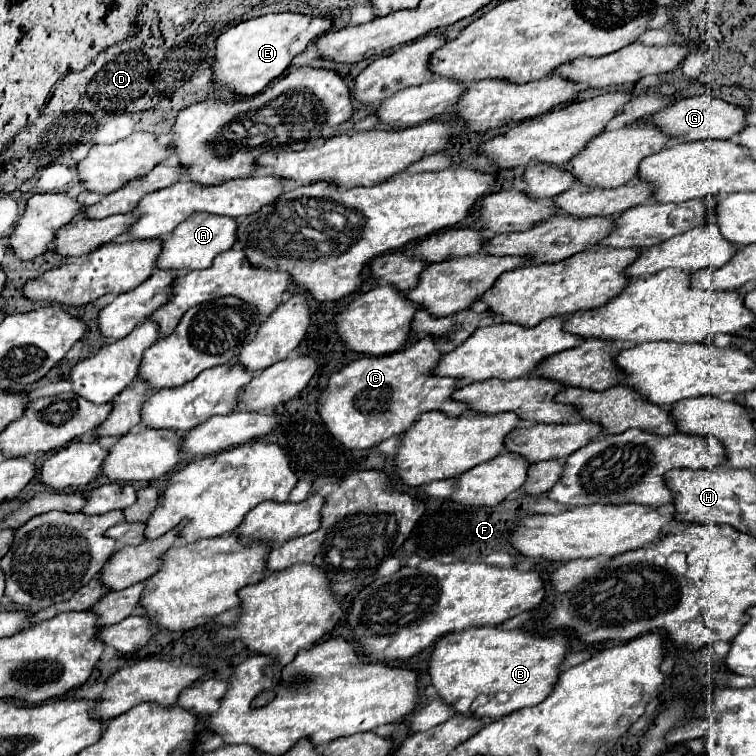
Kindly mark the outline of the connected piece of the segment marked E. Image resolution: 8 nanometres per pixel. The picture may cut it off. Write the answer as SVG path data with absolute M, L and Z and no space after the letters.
M277 12L259 18L245 20L217 38L215 54L215 82L229 86L237 94L253 96L267 88L269 82L285 74L293 58L301 54L307 44L331 30L333 18L329 16L309 16L299 12Z

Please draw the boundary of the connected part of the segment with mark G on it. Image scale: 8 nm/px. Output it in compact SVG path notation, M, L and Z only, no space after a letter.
M703 94L703 96L695 96L695 98L683 98L675 104L671 104L669 108L661 110L659 114L655 114L651 118L653 124L657 124L661 130L665 130L667 134L673 136L681 136L683 140L705 140L705 138L713 138L713 140L729 140L733 136L737 136L741 132L741 128L745 128L747 124L747 110L735 104L729 104L721 98L715 98L711 94Z

